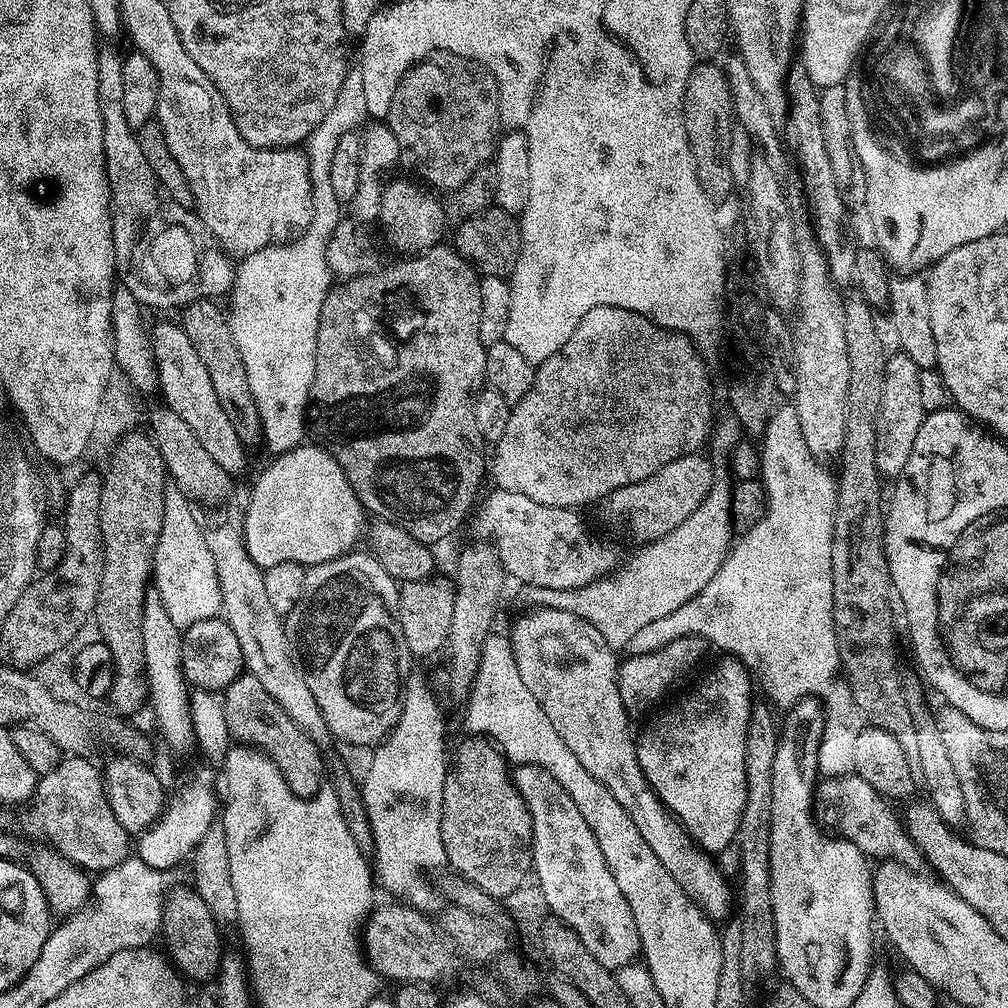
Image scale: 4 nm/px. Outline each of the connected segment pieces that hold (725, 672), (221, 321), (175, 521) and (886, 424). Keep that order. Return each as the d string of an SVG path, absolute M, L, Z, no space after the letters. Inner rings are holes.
M722 659L724 660L718 661L705 674L704 681L681 704L672 704L669 708L657 707L655 709L657 712L653 711L643 721L644 729L641 732L639 729L635 737L638 766L642 766L642 774L646 774L652 788L659 793L660 800L683 821L689 835L710 854L726 851L728 843L731 845L735 841L736 832L740 828L737 816L746 806L748 789L746 736L754 709L754 699L752 700L754 680L749 669L740 659Z
M215 299L195 300L193 304L183 309L182 327L190 338L198 358L202 358L202 364L206 366L206 374L210 374L210 382L214 385L214 392L218 394L218 400L222 402L222 408L226 410L226 416L230 422L234 422L234 430L238 430L238 438L244 441L245 445L261 443L264 435L264 423L260 420L258 406L254 394L250 390L250 378L246 378L246 366L242 363L242 354L238 354L238 342L234 342L234 334L228 325L228 316L219 308Z
M177 486L164 490L164 517L154 561L154 588L160 591L160 605L176 628L187 630L198 622L221 615L218 570L214 570L210 546L206 546L204 529L193 505Z
M895 351L885 359L883 380L883 406L879 408L876 419L876 435L878 437L875 453L878 454L878 468L881 475L889 478L899 476L910 454L913 453L914 442L918 430L921 429L927 411L924 409L921 382L922 370L912 358L902 351Z

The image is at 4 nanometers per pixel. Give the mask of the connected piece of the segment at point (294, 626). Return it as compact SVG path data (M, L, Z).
M351 550L333 560L311 565L304 574L304 593L302 594L302 598L296 603L294 610L288 613L284 620L284 633L288 639L288 647L291 651L292 659L300 667L302 678L306 678L306 686L310 686L310 691L314 694L314 702L318 702L318 706L322 710L322 718L326 718L326 724L332 732L333 737L337 741L345 740L348 744L369 744L369 746L375 746L392 733L393 726L399 721L402 701L402 672L400 676L401 645L398 643L400 621L394 615L393 609L392 612L388 609L388 603L391 600L393 603L398 596L397 581L382 567L374 555L369 554L367 551L365 552Z

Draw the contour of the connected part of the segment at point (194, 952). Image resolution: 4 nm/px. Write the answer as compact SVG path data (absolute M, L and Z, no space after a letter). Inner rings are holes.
M195 887L167 889L162 900L162 911L160 913L160 927L162 929L162 940L168 943L167 955L171 963L181 976L193 982L215 981L220 971L220 948L221 925L206 910L206 902L202 902L200 895L196 893Z

